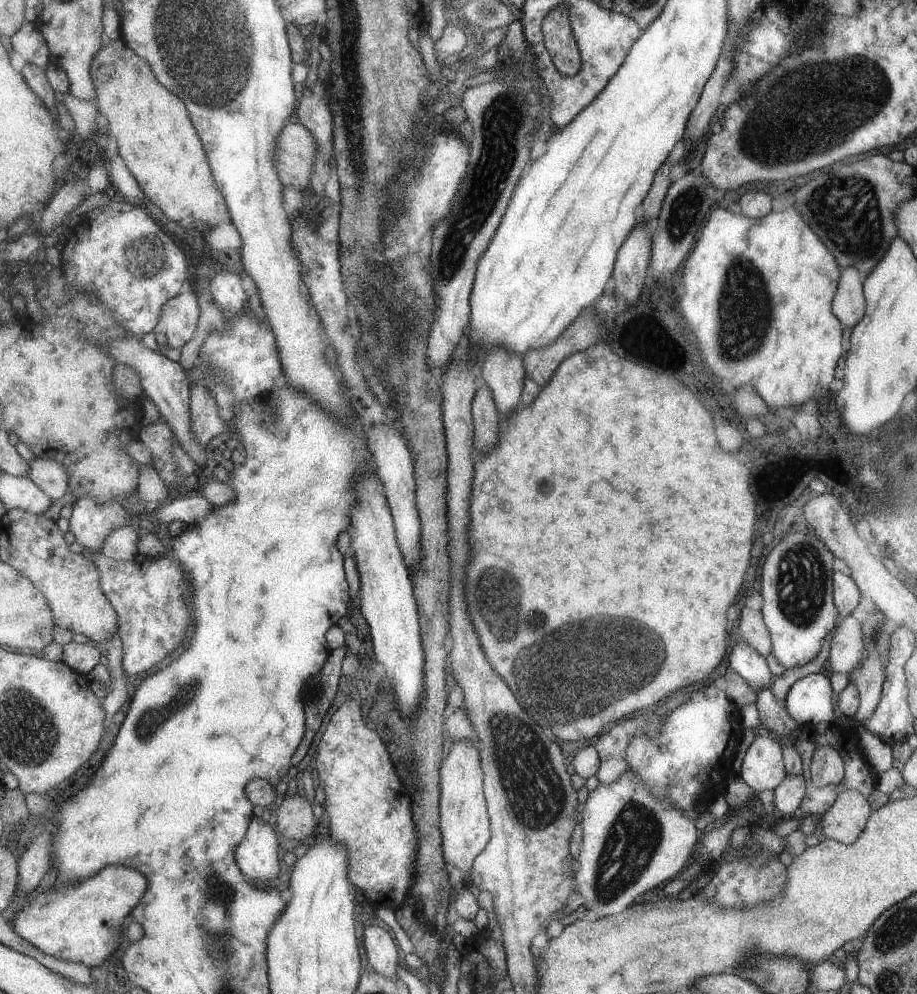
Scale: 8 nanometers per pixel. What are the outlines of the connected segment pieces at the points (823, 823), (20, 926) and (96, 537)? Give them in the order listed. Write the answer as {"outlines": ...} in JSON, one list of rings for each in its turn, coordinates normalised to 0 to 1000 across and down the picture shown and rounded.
{"outlines":[[[[932,794],[917,796],[901,815],[891,829],[901,844],[908,844],[916,849],[928,849],[945,831],[951,819],[945,805]]],[[[119,870],[98,884],[77,886],[67,893],[60,889],[53,896],[40,898],[41,902],[16,918],[12,926],[19,940],[47,959],[71,967],[89,968],[97,974],[115,974],[121,969],[119,964],[123,958],[136,951],[132,945],[132,932],[157,903],[161,889],[161,882],[152,875]]],[[[93,500],[80,507],[75,533],[84,540],[84,546],[96,554],[93,559],[99,564],[111,557],[117,540],[137,528],[141,518],[132,501],[110,508],[100,500]]]]}

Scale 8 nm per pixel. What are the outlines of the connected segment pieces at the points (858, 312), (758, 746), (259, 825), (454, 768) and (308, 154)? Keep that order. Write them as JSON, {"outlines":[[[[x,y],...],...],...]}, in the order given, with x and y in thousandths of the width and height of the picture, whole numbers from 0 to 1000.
{"outlines":[[[[916,270],[907,314],[924,330],[929,330],[943,314],[944,304],[940,293],[942,279],[932,270]]],[[[826,738],[814,753],[805,780],[823,798],[850,791],[856,781],[850,748],[839,738]]],[[[277,822],[257,855],[257,866],[267,881],[281,885],[285,890],[303,889],[306,849],[303,836],[287,822]]],[[[507,743],[492,748],[485,765],[480,767],[479,824],[481,841],[484,841],[481,853],[484,867],[490,867],[505,877],[514,877],[516,863],[527,856],[537,841],[535,826],[531,825],[528,778],[526,771],[522,771],[522,762],[522,755],[518,755],[511,743]]],[[[315,123],[306,134],[299,157],[310,187],[326,193],[339,188],[337,181],[346,156],[347,143],[341,133],[328,123]]]]}

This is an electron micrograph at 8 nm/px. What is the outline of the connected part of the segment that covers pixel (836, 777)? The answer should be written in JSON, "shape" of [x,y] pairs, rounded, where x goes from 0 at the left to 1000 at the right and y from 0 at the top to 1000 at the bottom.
{"shape":[[[895,749],[885,757],[884,783],[890,790],[897,788],[912,790],[920,780],[920,765],[909,753]]]}

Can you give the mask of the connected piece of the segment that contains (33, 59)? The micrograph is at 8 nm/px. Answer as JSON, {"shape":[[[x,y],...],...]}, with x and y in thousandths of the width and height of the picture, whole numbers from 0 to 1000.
{"shape":[[[27,21],[12,38],[14,50],[23,54],[29,63],[36,63],[50,70],[58,60],[57,50],[39,21]]]}

